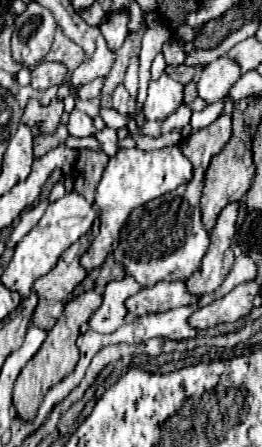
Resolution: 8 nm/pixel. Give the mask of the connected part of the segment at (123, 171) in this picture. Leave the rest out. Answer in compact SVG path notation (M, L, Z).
M178 146L152 150L152 152L142 152L136 148L118 150L118 154L108 160L108 166L104 168L102 180L96 190L96 206L100 210L100 234L96 236L96 240L92 242L88 252L80 258L80 264L88 272L102 266L108 252L112 250L114 238L118 236L118 232L124 226L130 212L166 192L176 190L180 184L186 184L190 180L190 176L192 176L192 164Z

